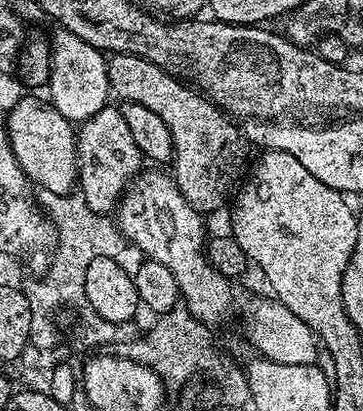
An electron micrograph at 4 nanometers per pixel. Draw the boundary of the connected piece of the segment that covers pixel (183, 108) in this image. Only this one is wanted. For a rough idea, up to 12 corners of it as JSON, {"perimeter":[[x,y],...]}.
{"perimeter":[[107,61],[112,95],[171,130],[171,175],[202,214],[251,160],[244,131],[155,62]]}

